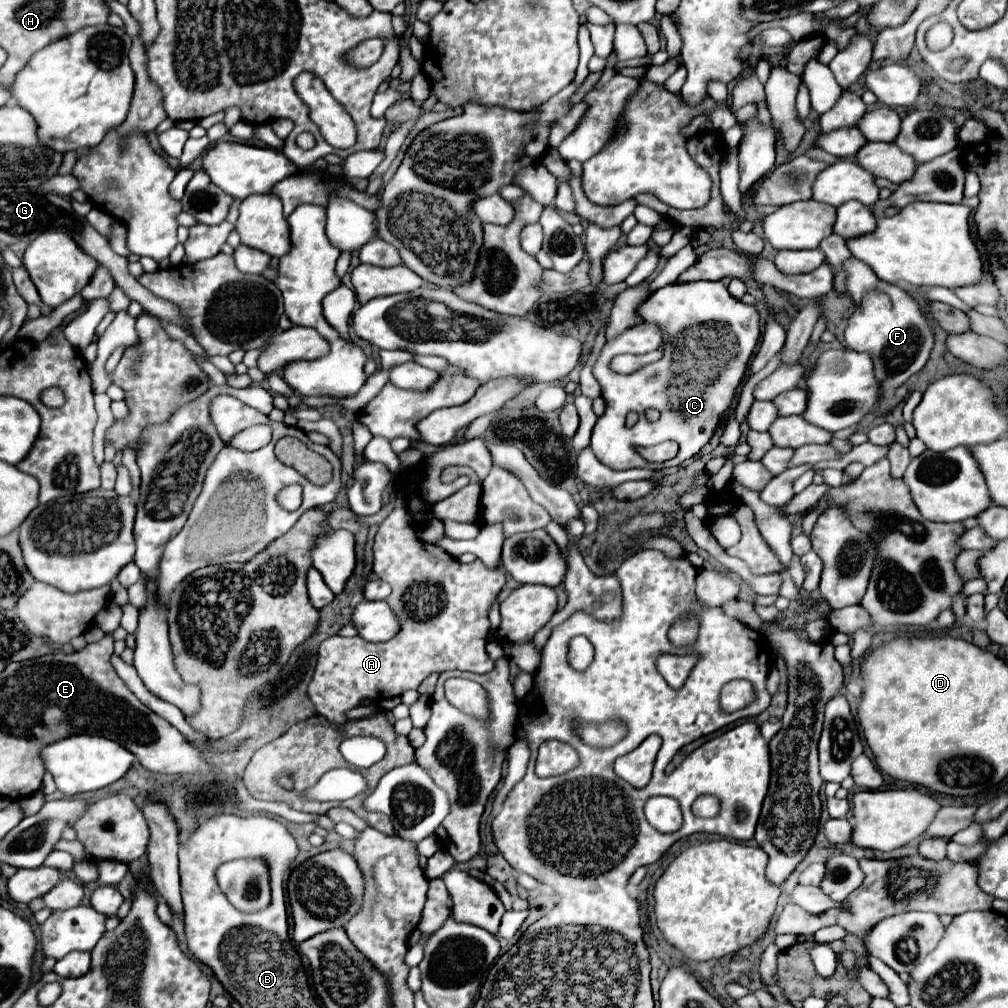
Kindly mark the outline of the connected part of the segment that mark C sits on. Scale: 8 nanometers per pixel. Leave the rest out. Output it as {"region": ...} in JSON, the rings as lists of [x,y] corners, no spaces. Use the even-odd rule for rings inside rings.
{"region":[[[702,280],[702,282],[686,282],[686,284],[678,284],[678,282],[676,282],[676,284],[670,284],[670,286],[664,286],[664,288],[660,288],[660,290],[656,290],[654,294],[650,294],[650,298],[648,298],[648,300],[646,300],[644,304],[640,304],[640,316],[644,318],[644,324],[640,324],[640,326],[632,326],[632,328],[628,328],[626,332],[622,332],[622,334],[620,334],[620,336],[616,338],[616,340],[612,340],[612,342],[608,342],[608,344],[604,344],[604,348],[602,348],[602,352],[600,352],[600,356],[598,356],[598,362],[594,364],[594,376],[596,376],[596,380],[600,382],[600,388],[602,388],[602,398],[606,400],[606,412],[604,412],[604,416],[602,416],[602,418],[598,418],[598,422],[596,422],[596,426],[594,426],[594,430],[592,430],[592,442],[590,442],[590,448],[594,450],[594,454],[596,454],[596,458],[598,458],[598,460],[600,460],[600,462],[602,462],[604,466],[608,466],[608,468],[612,468],[612,470],[628,470],[628,468],[652,468],[652,470],[660,470],[660,468],[662,468],[662,464],[652,464],[652,462],[646,462],[646,460],[644,460],[644,458],[642,458],[640,454],[636,454],[636,448],[638,448],[638,446],[654,446],[654,444],[660,444],[660,442],[666,442],[666,440],[674,440],[674,442],[678,442],[678,446],[680,446],[680,450],[678,450],[678,456],[670,460],[670,468],[672,468],[672,466],[678,466],[678,464],[682,464],[684,460],[688,460],[688,458],[692,458],[692,456],[696,456],[696,454],[698,454],[698,452],[700,452],[700,450],[704,448],[704,444],[708,444],[708,442],[710,442],[710,438],[714,436],[714,432],[716,432],[716,428],[718,428],[718,424],[720,424],[720,420],[722,420],[722,416],[724,416],[724,414],[726,414],[726,412],[728,412],[730,408],[734,408],[734,404],[736,404],[736,390],[738,390],[738,386],[740,386],[740,384],[744,382],[744,376],[746,376],[746,370],[748,370],[748,362],[750,362],[750,356],[752,356],[750,352],[754,352],[754,348],[756,348],[756,344],[758,344],[758,338],[760,338],[760,328],[758,328],[758,326],[760,326],[760,322],[758,322],[760,318],[758,318],[758,312],[756,312],[756,308],[754,308],[754,306],[750,306],[750,304],[744,304],[744,302],[740,302],[740,300],[736,300],[736,298],[732,298],[724,282],[704,282],[704,280]],[[664,332],[666,332],[666,334],[670,336],[670,342],[668,342],[668,344],[664,344],[664,342],[662,342],[662,340],[664,340],[664,338],[662,338],[662,334],[664,334]],[[662,344],[664,344],[664,356],[662,356],[662,358],[660,358],[658,362],[654,362],[654,364],[648,364],[646,368],[642,368],[642,370],[638,370],[638,372],[632,372],[632,374],[628,374],[628,376],[622,376],[622,374],[614,374],[614,372],[612,372],[612,370],[608,368],[608,364],[610,364],[610,360],[612,360],[614,356],[618,356],[618,354],[646,354],[646,352],[652,352],[652,350],[658,350],[658,348],[660,348]],[[648,408],[654,408],[654,410],[658,410],[658,412],[660,412],[660,418],[658,418],[656,422],[650,422],[650,420],[648,420],[648,418],[644,416],[644,412],[646,412]],[[630,410],[634,410],[634,412],[638,412],[638,416],[640,416],[640,420],[638,420],[638,424],[636,424],[634,428],[626,428],[626,426],[624,426],[624,420],[626,420],[626,414],[628,414]]]}

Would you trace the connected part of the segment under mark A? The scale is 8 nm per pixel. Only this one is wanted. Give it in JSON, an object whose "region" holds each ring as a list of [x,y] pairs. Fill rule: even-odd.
{"region":[[[404,492],[396,494],[394,510],[380,524],[372,550],[374,572],[384,582],[390,582],[392,594],[386,602],[398,612],[402,628],[388,642],[332,636],[320,644],[308,696],[316,712],[336,724],[346,722],[344,712],[358,706],[360,700],[382,700],[416,690],[432,672],[468,670],[484,674],[494,668],[494,660],[486,654],[490,632],[488,610],[506,582],[502,566],[488,568],[482,560],[460,564],[442,548],[422,542],[408,520]]]}

